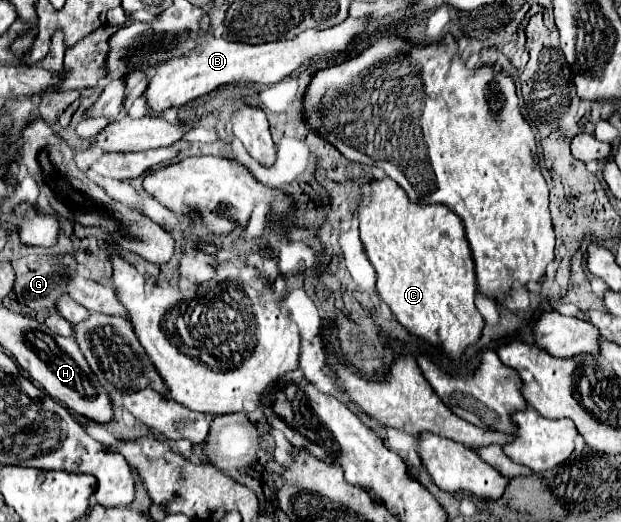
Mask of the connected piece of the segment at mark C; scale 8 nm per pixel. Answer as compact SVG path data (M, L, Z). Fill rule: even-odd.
M389 177L381 181L371 181L369 203L361 205L357 211L361 241L369 261L377 271L377 291L381 299L389 305L397 321L409 331L425 339L427 343L439 347L449 357L457 359L463 349L475 343L485 325L481 313L475 307L475 265L471 259L471 249L465 239L463 221L445 205L415 205L409 201L407 193Z

